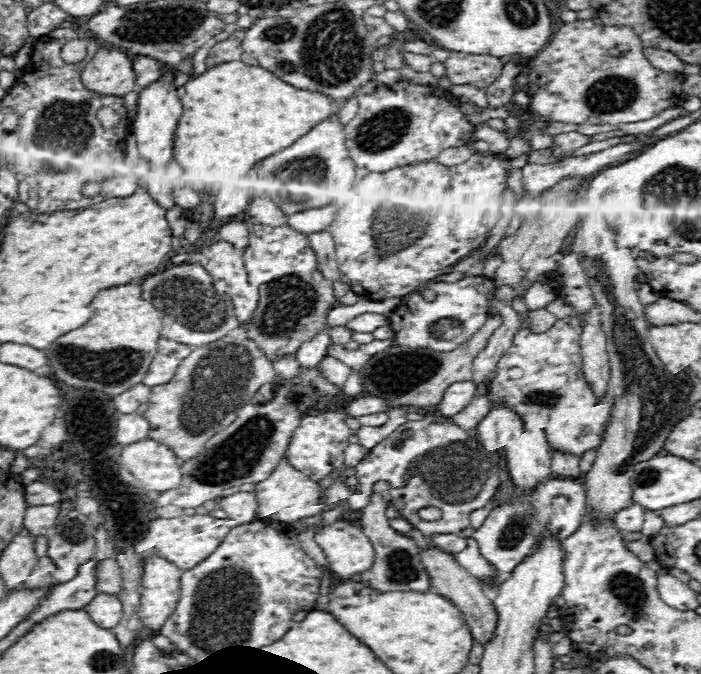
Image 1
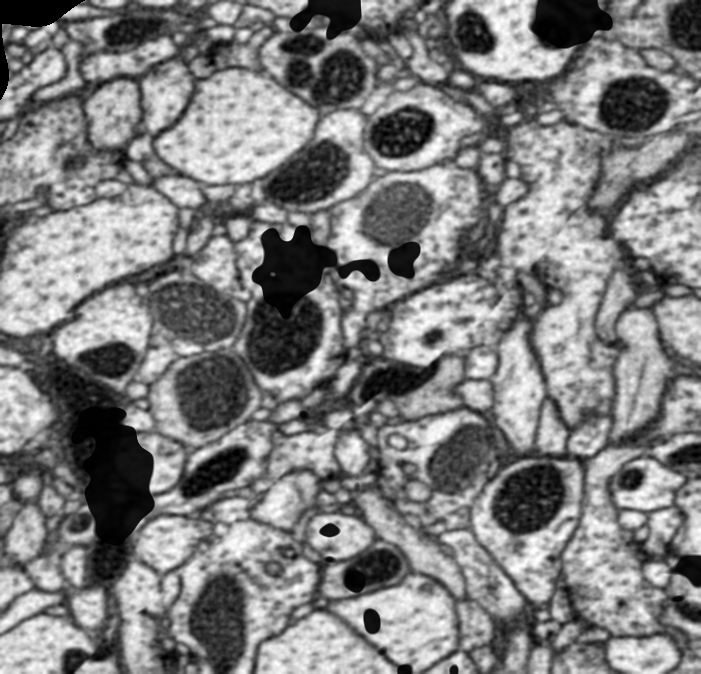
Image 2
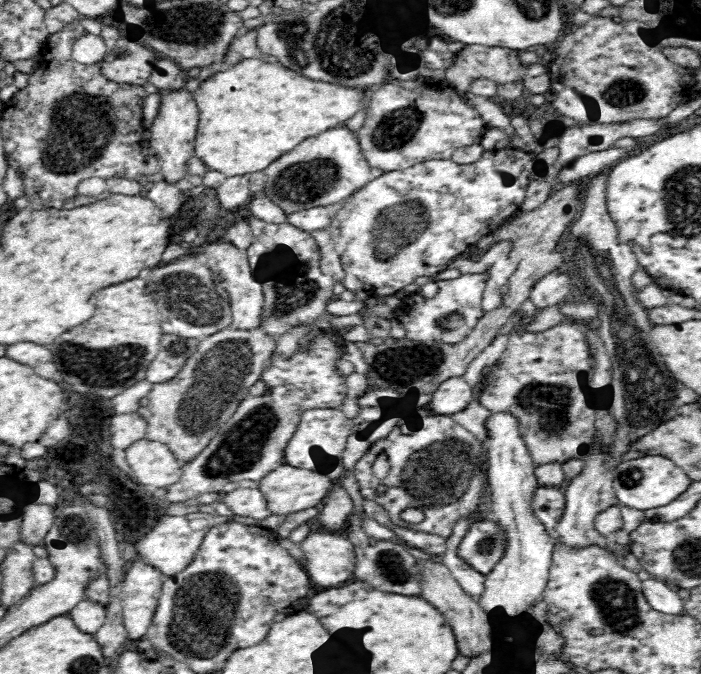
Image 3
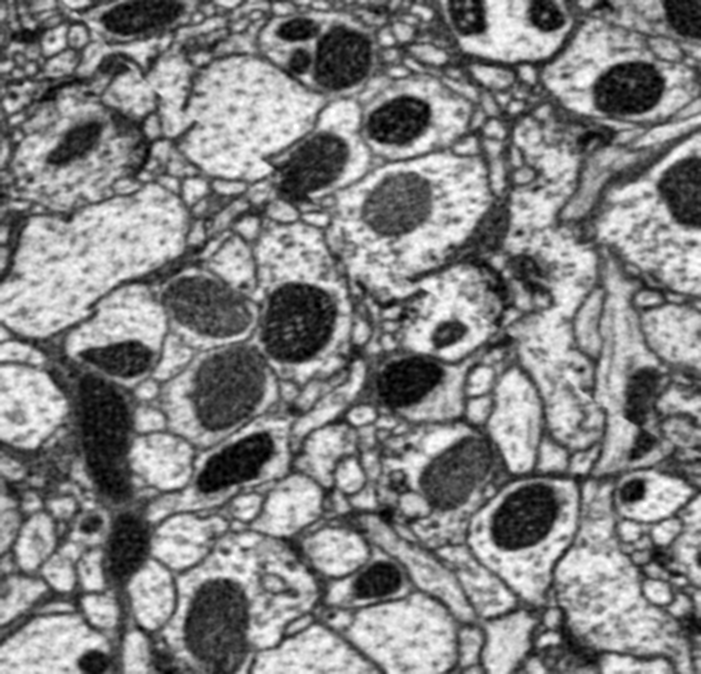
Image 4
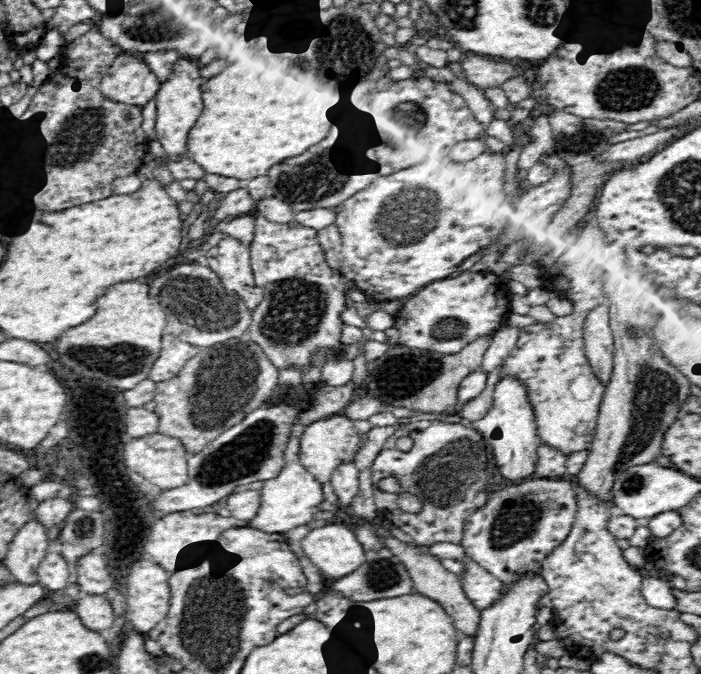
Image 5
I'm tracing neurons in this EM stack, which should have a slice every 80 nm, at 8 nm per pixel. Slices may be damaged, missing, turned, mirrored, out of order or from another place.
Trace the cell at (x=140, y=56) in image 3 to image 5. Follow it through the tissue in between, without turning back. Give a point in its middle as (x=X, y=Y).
(x=129, y=81)

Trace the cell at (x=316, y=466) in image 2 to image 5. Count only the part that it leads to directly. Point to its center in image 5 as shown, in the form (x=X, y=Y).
(x=333, y=441)

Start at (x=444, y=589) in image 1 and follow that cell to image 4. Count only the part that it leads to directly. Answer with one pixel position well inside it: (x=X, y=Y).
(x=428, y=575)

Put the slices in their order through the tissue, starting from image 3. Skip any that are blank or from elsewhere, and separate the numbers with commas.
3, 1, 5, 4, 2

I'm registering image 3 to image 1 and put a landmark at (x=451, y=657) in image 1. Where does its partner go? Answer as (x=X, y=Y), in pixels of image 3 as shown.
(x=434, y=660)

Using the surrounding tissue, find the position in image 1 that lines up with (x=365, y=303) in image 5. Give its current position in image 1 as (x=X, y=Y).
(x=359, y=304)

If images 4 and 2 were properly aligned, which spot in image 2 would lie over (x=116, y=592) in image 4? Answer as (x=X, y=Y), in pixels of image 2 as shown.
(x=101, y=596)

